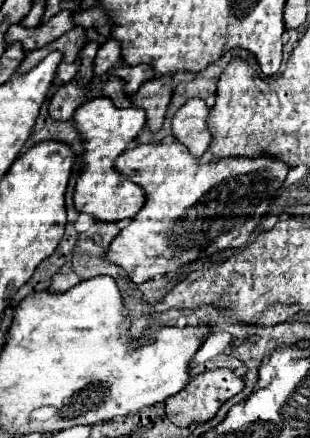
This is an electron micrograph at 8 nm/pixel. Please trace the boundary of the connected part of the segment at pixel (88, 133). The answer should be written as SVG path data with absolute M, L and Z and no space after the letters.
M104 96L84 102L74 114L74 124L86 142L86 152L82 156L86 166L76 182L74 206L80 212L88 212L96 220L104 220L104 222L134 218L134 214L140 212L140 208L144 206L146 194L142 186L130 182L128 178L124 178L124 174L114 170L114 164L116 158L124 152L124 148L128 148L128 144L132 144L132 140L142 132L146 124L146 112L140 110L138 106L116 108L114 102Z

